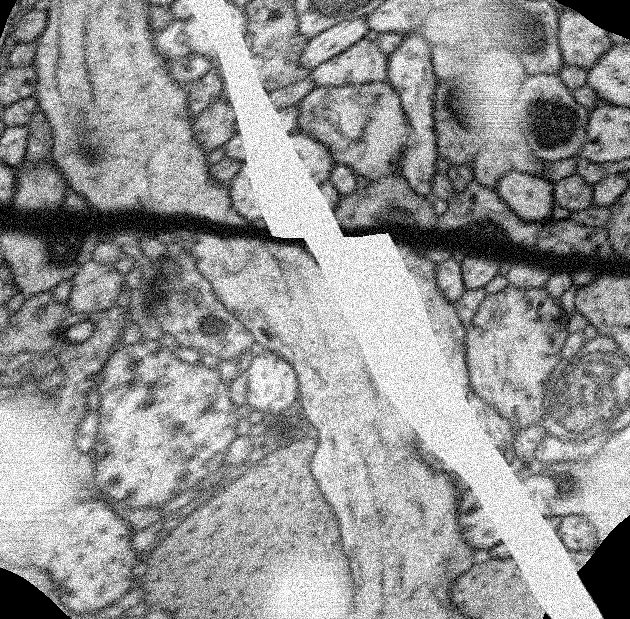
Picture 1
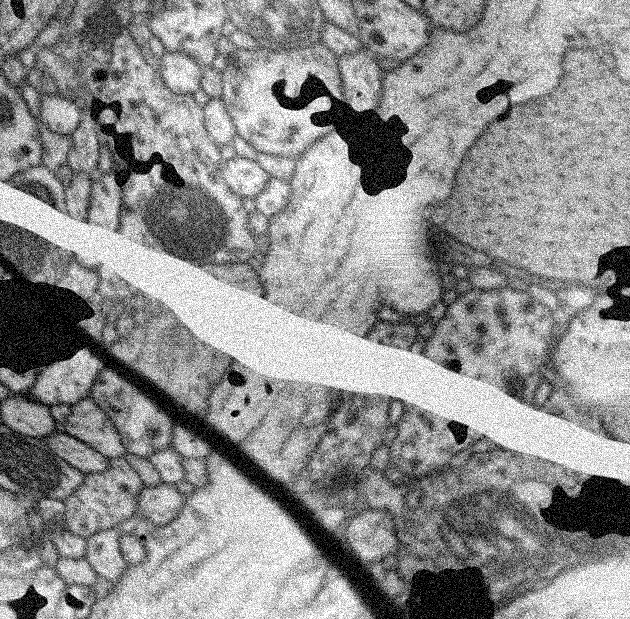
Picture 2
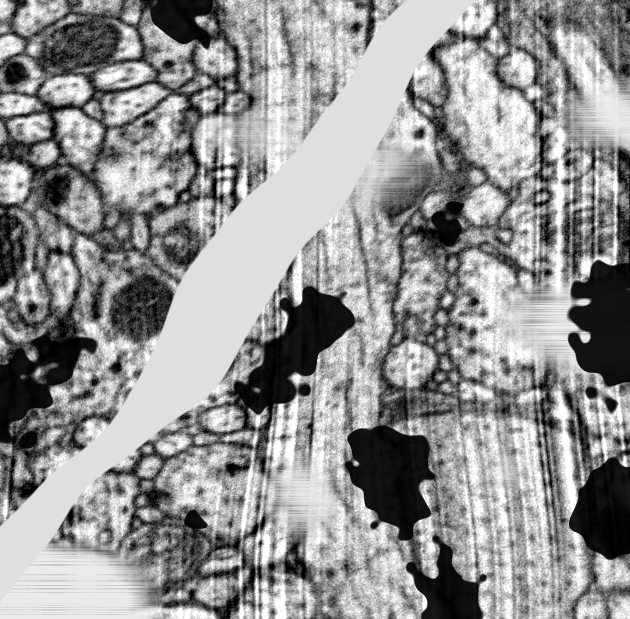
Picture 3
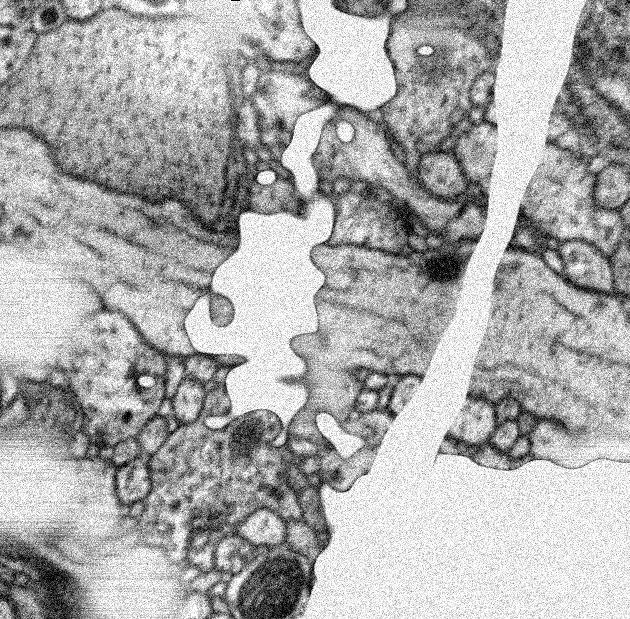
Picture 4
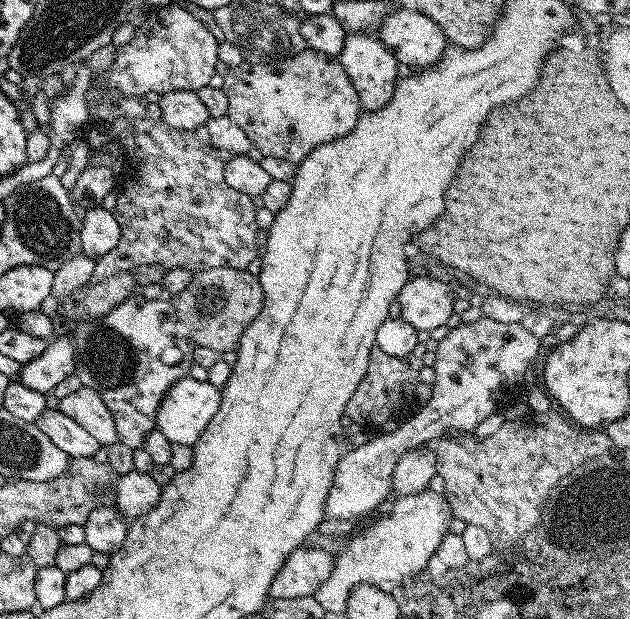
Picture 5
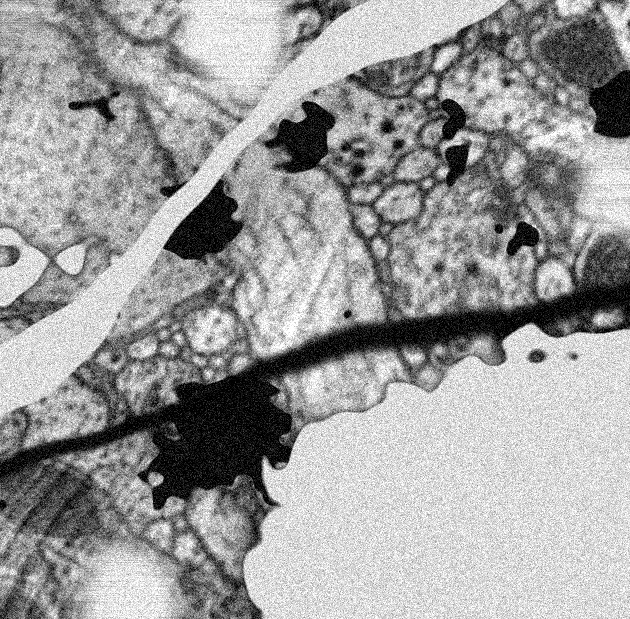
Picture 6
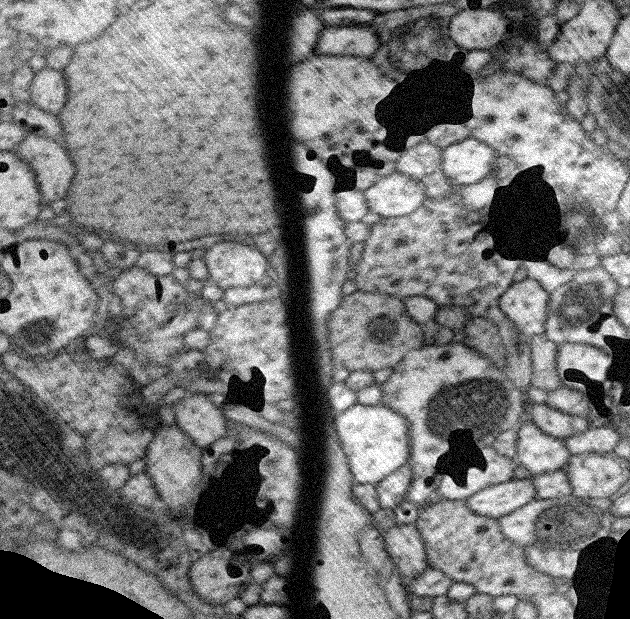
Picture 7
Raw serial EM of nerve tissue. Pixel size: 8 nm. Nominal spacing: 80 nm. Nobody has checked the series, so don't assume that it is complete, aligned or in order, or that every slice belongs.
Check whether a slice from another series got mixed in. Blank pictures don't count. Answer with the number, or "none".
none

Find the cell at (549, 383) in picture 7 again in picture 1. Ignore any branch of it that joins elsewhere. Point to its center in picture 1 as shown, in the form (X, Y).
(491, 161)

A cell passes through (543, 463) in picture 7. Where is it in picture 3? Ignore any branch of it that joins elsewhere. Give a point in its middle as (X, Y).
(82, 137)

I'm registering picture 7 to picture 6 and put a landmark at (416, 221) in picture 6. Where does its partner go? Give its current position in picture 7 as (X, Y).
(406, 219)

